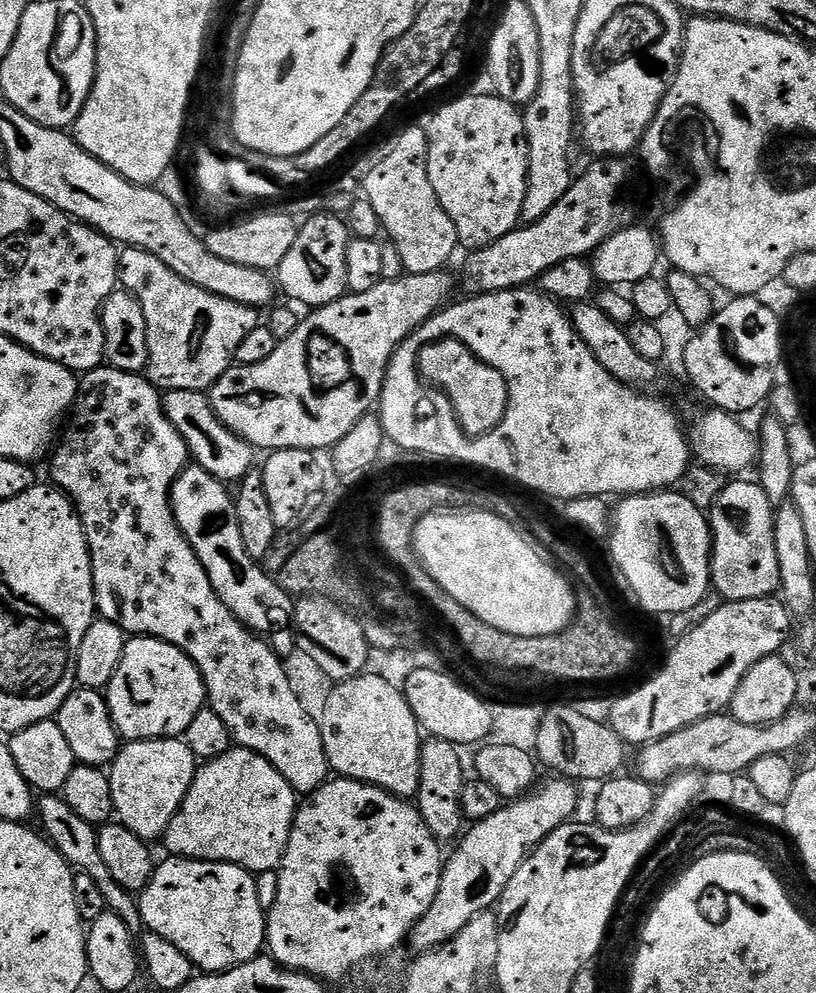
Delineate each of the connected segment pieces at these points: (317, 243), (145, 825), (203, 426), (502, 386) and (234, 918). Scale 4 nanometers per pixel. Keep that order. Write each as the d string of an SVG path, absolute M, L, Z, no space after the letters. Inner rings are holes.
M312 214L299 225L294 246L282 258L278 269L280 288L292 300L315 310L345 295L348 287L348 245L350 228L341 217Z
M180 738L168 739L133 740L125 743L107 773L115 819L145 842L159 841L163 837L196 776L198 761L190 746Z
M174 389L162 396L164 413L186 442L191 459L212 476L225 482L239 482L246 473L253 471L254 449L241 436L236 436L214 414L203 391Z
M431 339L421 346L416 353L417 373L425 383L444 394L461 433L467 437L482 437L497 426L508 409L508 384L502 374L470 354L456 339Z
M169 855L155 865L148 885L139 893L140 919L147 931L166 938L170 946L178 946L197 969L205 973L227 972L237 964L255 960L265 947L266 912L258 902L257 877L239 864L223 864L221 860L190 860L186 856Z

